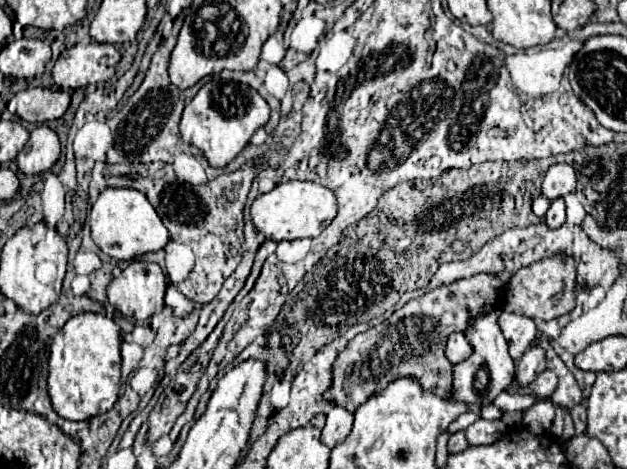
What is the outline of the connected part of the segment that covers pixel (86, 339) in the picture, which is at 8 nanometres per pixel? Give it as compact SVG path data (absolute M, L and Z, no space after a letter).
M82 312L72 316L54 336L48 362L48 392L54 410L66 420L90 420L108 412L120 392L120 328L114 320Z

